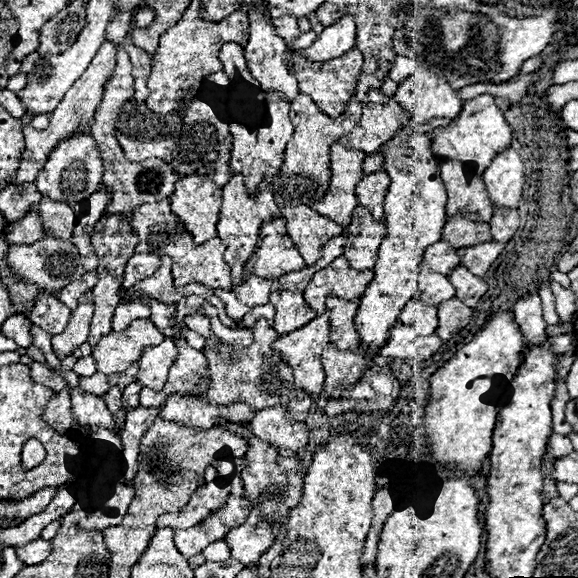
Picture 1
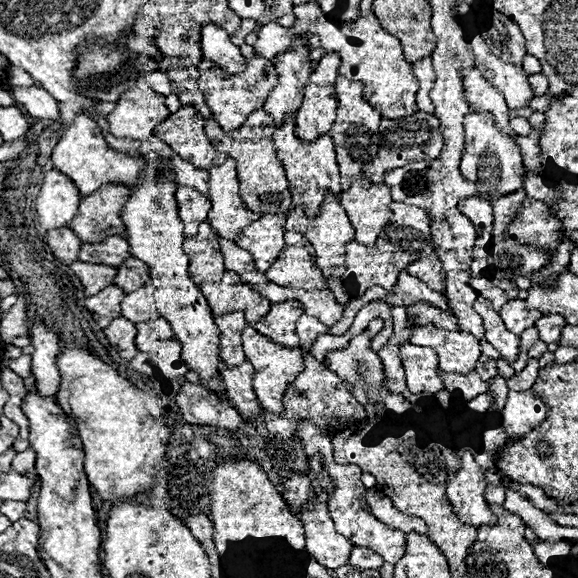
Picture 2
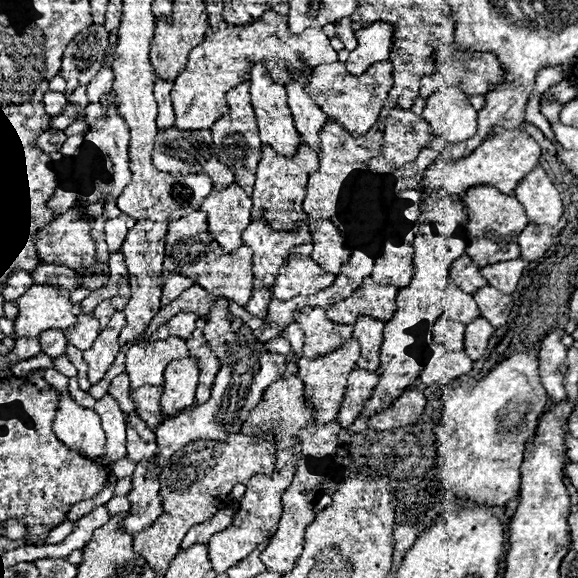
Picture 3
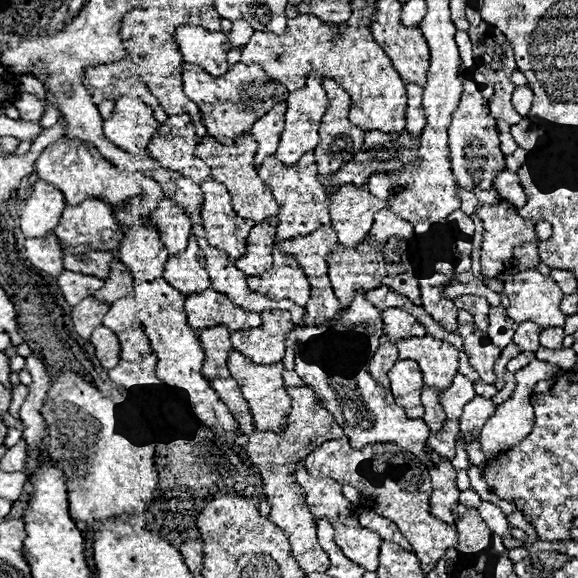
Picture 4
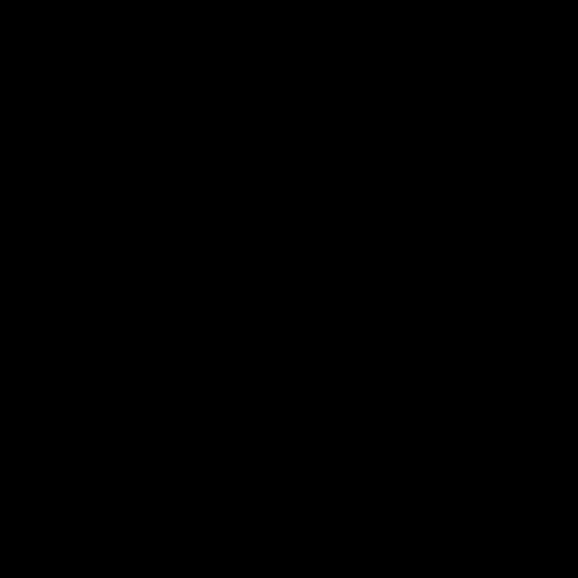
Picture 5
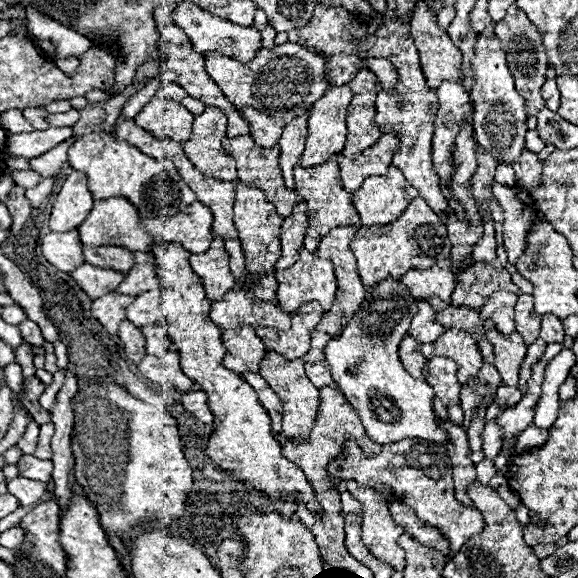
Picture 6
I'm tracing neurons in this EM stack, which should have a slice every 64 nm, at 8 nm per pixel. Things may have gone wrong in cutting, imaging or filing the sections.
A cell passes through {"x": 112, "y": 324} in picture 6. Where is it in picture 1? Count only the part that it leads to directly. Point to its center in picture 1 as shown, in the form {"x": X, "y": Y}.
{"x": 468, "y": 289}

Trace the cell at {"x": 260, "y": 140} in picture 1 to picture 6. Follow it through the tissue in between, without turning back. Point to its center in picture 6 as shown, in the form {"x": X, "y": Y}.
{"x": 330, "y": 206}

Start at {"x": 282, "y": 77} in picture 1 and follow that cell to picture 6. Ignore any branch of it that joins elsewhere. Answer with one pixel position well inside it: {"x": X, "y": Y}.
{"x": 292, "y": 145}

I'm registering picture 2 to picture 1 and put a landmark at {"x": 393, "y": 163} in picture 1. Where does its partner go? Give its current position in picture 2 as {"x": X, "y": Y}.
{"x": 171, "y": 176}

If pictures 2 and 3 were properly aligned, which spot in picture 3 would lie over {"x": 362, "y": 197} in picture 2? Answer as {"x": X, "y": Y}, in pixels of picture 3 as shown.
{"x": 232, "y": 206}

